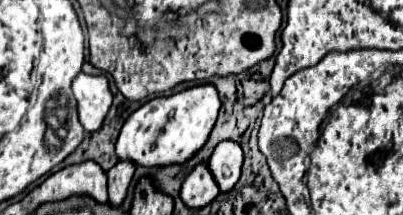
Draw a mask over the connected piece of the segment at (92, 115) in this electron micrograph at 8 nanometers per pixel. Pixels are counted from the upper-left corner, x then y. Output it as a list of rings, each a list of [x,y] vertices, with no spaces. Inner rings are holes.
[[[79,73],[73,81],[73,93],[77,99],[79,121],[87,133],[93,133],[101,127],[109,107],[111,107],[111,91],[105,75],[85,75]]]

